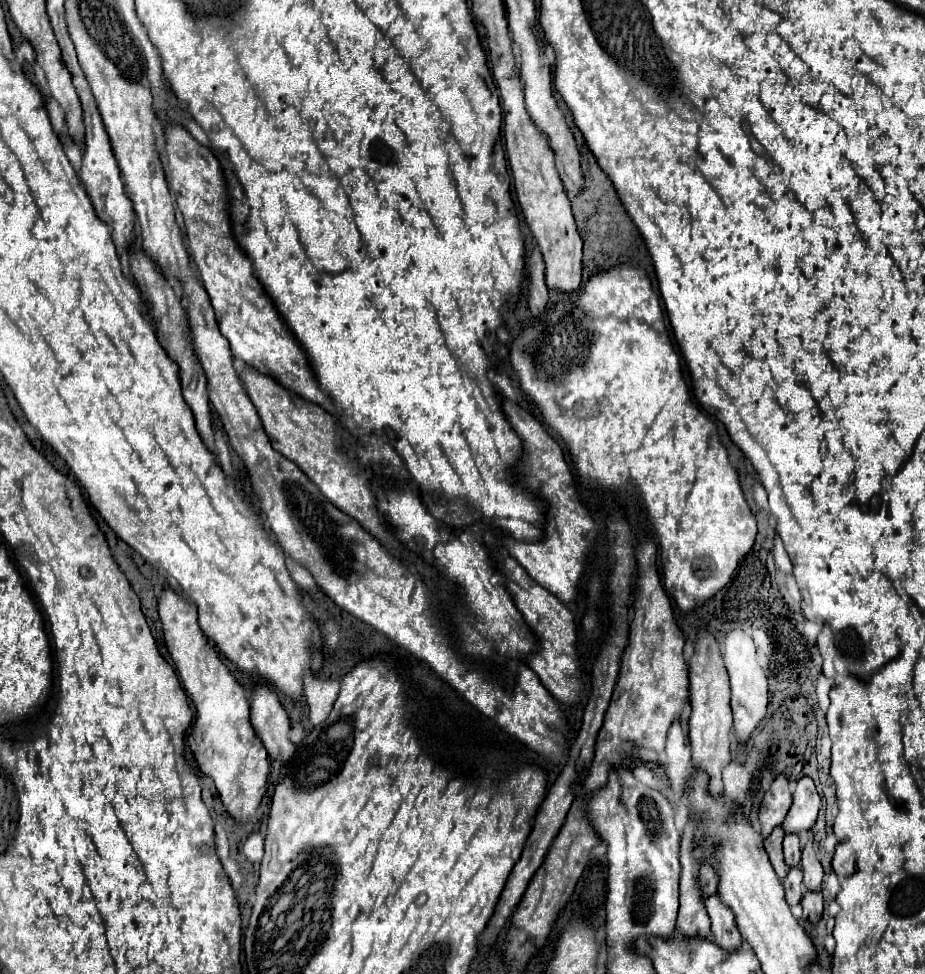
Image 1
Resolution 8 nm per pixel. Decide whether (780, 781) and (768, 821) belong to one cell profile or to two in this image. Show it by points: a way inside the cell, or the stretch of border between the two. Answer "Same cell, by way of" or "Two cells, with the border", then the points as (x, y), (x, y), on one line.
Same cell, by way of (778, 814)

